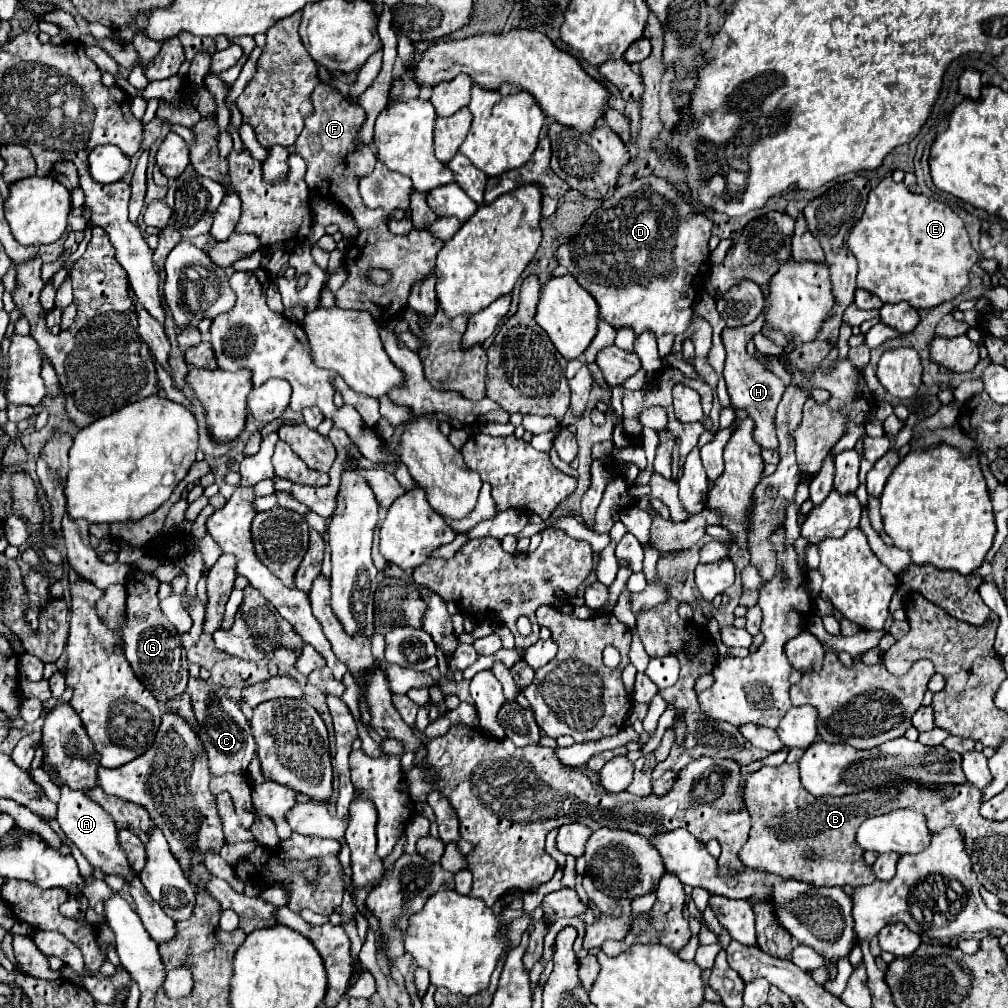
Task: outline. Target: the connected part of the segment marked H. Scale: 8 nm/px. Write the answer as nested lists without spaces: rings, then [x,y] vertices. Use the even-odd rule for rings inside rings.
[[[758,317],[752,325],[726,327],[722,331],[722,339],[726,345],[726,353],[728,353],[726,367],[724,367],[724,379],[726,379],[726,387],[728,387],[728,395],[730,395],[730,405],[734,409],[744,409],[748,413],[748,417],[754,421],[754,433],[752,433],[754,441],[762,448],[775,449],[778,447],[778,439],[776,439],[776,431],[774,431],[774,413],[776,413],[776,407],[778,407],[786,387],[778,375],[764,369],[758,359],[754,359],[746,353],[746,343],[760,331],[760,327],[762,327],[762,317]]]

